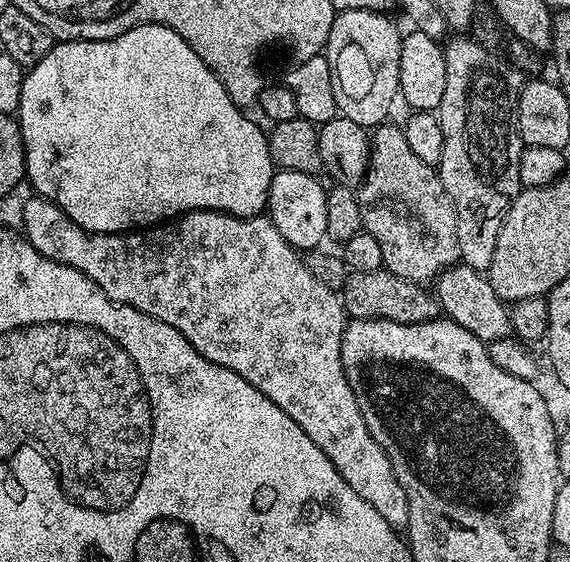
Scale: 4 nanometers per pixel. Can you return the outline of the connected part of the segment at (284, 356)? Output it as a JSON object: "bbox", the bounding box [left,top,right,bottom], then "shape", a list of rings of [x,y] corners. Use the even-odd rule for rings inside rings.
{"bbox":[20,195,410,530],"shape":[[[35,195],[29,197],[29,201],[20,209],[20,221],[24,224],[22,226],[24,237],[34,247],[34,251],[46,255],[46,259],[54,259],[54,263],[72,265],[78,271],[82,271],[82,275],[94,279],[94,283],[98,283],[98,287],[102,287],[102,291],[106,291],[106,295],[110,299],[134,307],[154,319],[162,319],[162,323],[170,323],[170,327],[174,327],[174,331],[178,331],[206,359],[210,359],[230,371],[240,373],[242,379],[246,379],[246,383],[258,387],[258,391],[262,391],[262,395],[266,395],[266,399],[270,399],[270,403],[278,403],[278,407],[282,407],[282,411],[286,411],[286,415],[290,415],[290,419],[294,419],[294,423],[298,423],[298,427],[302,427],[302,431],[306,431],[306,435],[310,435],[310,439],[314,439],[314,443],[318,443],[322,455],[326,455],[326,459],[330,459],[330,463],[334,463],[338,475],[342,475],[342,479],[346,479],[346,483],[350,483],[350,487],[354,487],[354,491],[358,491],[358,495],[362,495],[362,499],[366,499],[366,503],[370,503],[370,507],[374,507],[378,511],[378,515],[382,515],[382,519],[386,519],[386,523],[390,523],[392,529],[407,530],[410,519],[410,503],[406,499],[406,491],[402,491],[402,483],[398,483],[386,451],[382,451],[382,447],[378,447],[378,439],[374,439],[374,435],[370,435],[370,431],[366,427],[366,419],[362,419],[362,411],[358,411],[358,399],[354,399],[354,391],[350,391],[350,383],[346,379],[346,371],[342,367],[340,352],[342,351],[346,314],[341,294],[311,274],[305,258],[290,243],[286,243],[286,239],[282,239],[282,235],[278,235],[278,227],[274,227],[274,223],[269,217],[266,215],[235,217],[229,213],[215,213],[209,209],[198,209],[195,213],[186,213],[182,217],[139,231],[91,233],[78,227],[78,223],[74,223],[70,219],[70,215],[66,215],[66,211],[62,211],[54,202]]]}

